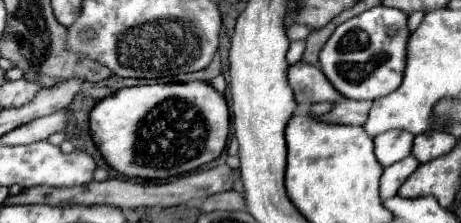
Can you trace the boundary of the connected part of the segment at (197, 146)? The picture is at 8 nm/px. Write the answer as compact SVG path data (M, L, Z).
M208 82L122 88L90 112L92 140L104 160L124 176L166 180L216 160L228 140L230 112L224 96Z

